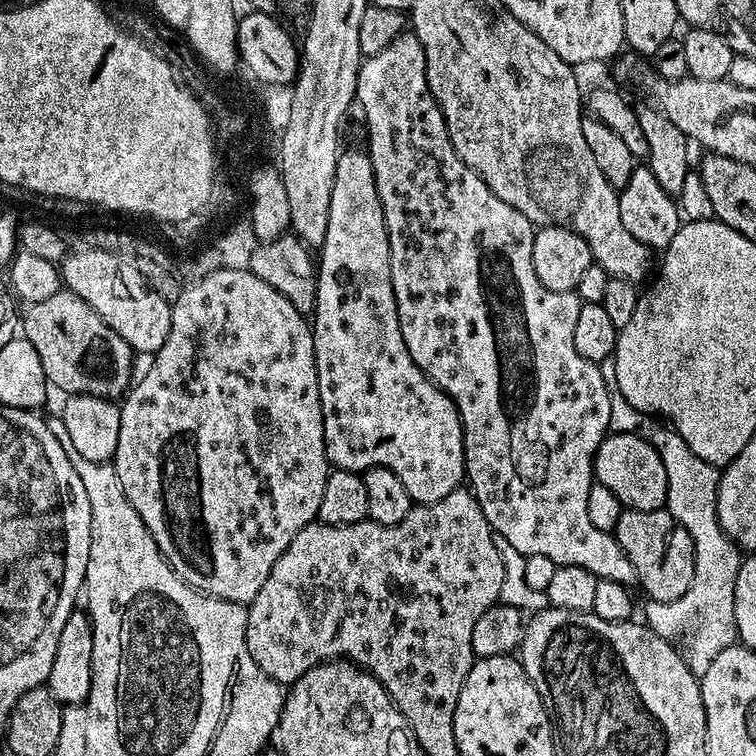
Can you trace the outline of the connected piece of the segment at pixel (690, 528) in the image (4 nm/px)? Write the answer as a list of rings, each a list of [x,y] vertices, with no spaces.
[[[671,430],[654,436],[654,443],[666,466],[667,510],[688,531],[694,542],[694,582],[690,582],[690,590],[674,602],[653,600],[645,603],[642,620],[650,630],[654,630],[654,634],[665,636],[670,641],[675,641],[676,636],[684,638],[682,652],[688,661],[688,669],[699,678],[710,670],[710,662],[714,662],[722,650],[737,643],[734,582],[738,578],[742,552],[721,530],[714,510],[714,493],[720,488],[718,468],[696,457],[686,442]]]

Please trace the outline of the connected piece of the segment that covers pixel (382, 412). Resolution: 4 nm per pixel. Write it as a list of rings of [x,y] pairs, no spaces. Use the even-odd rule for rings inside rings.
[[[363,147],[346,148],[336,157],[334,190],[330,190],[330,222],[326,222],[326,238],[318,249],[316,310],[310,320],[312,337],[314,338],[314,362],[318,370],[318,398],[322,402],[322,426],[324,427],[324,445],[326,446],[328,462],[333,469],[361,474],[367,468],[389,468],[394,474],[398,474],[398,478],[402,478],[402,486],[406,486],[413,502],[416,504],[438,502],[442,498],[446,498],[446,494],[461,487],[462,481],[465,479],[464,427],[460,421],[456,403],[417,366],[414,358],[410,358],[410,350],[406,350],[406,342],[402,338],[402,326],[398,322],[394,286],[390,278],[388,231],[382,214],[382,202],[378,198],[378,186],[374,178],[372,157]]]

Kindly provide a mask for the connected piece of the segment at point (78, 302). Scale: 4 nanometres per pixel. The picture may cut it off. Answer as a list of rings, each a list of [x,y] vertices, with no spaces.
[[[61,290],[51,298],[46,298],[46,302],[31,305],[27,311],[22,336],[31,342],[34,350],[38,350],[38,358],[42,358],[42,370],[53,389],[61,388],[64,394],[74,396],[97,396],[103,400],[115,401],[119,401],[127,393],[134,380],[131,372],[133,348],[77,293]]]

